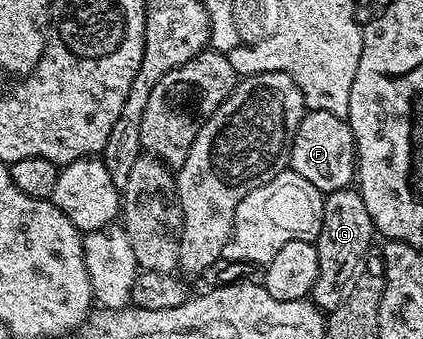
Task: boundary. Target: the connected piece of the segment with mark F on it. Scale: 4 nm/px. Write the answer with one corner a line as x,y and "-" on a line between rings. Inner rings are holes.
307,110
297,132
291,135
289,143
289,166
296,170
309,184
322,190
324,195
334,190
346,190
356,181
357,159
355,137
346,118
333,116
333,112

